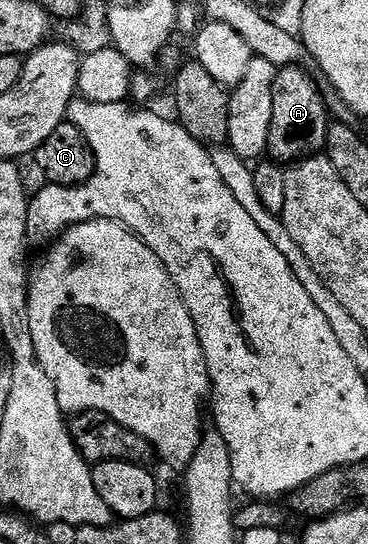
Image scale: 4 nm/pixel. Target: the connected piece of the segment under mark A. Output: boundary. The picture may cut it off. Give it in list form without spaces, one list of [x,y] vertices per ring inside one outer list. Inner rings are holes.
[[[284,65],[273,79],[273,119],[269,127],[267,153],[276,163],[294,163],[306,153],[318,154],[327,143],[327,103],[324,94],[319,94],[314,79],[305,70],[297,65]]]

